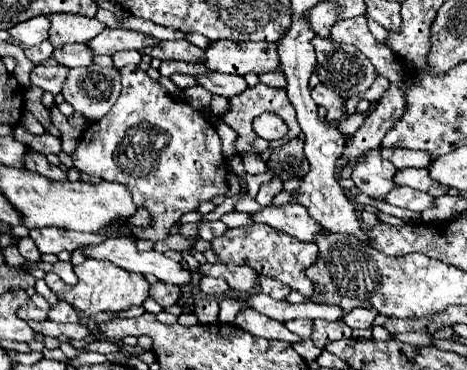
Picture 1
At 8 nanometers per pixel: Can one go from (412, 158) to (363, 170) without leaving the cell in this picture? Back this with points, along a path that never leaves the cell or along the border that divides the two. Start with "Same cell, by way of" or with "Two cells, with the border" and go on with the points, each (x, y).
Two cells, with the border (381, 147), (382, 159), (387, 159), (390, 163), (393, 163), (393, 166), (396, 167), (397, 170)

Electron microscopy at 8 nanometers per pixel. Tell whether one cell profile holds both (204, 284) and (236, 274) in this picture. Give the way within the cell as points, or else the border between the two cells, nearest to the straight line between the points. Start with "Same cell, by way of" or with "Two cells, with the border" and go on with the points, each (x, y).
Two cells, with the border (203, 276), (224, 279), (224, 281), (226, 281), (226, 283), (228, 283), (229, 285), (230, 293)

